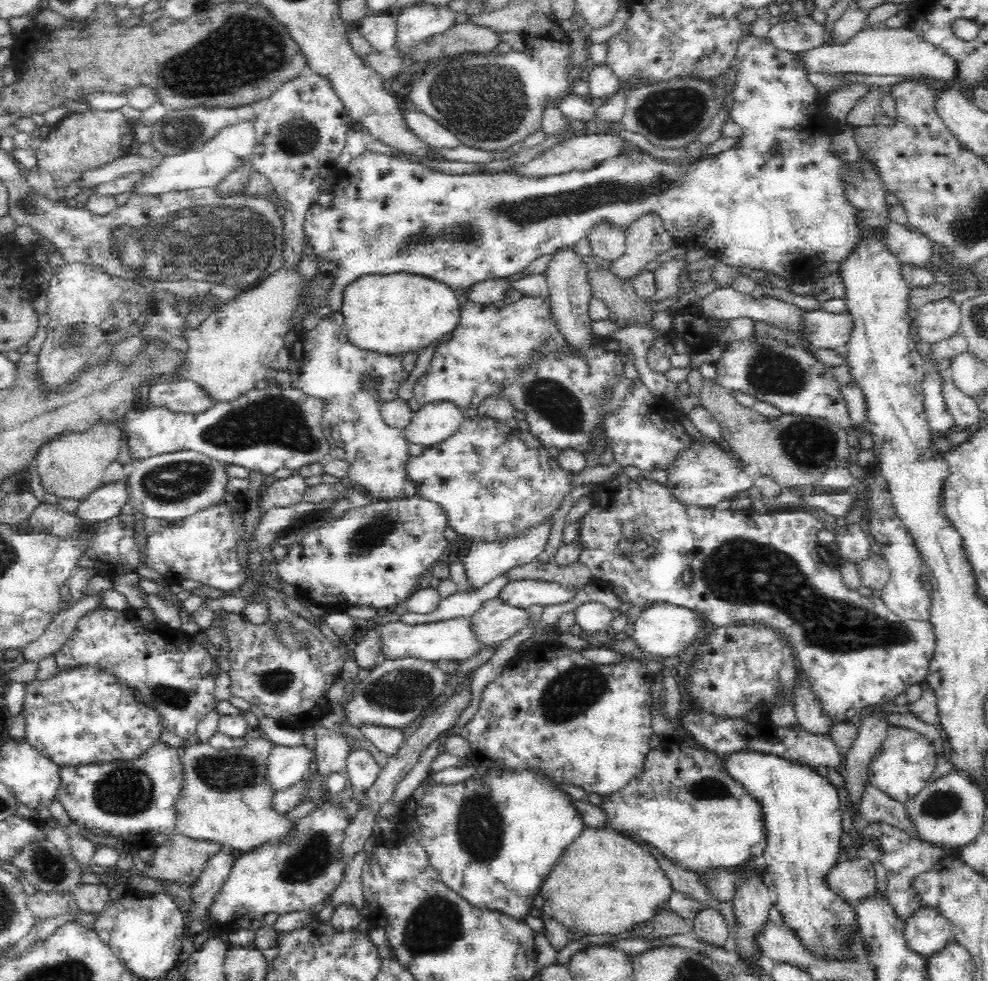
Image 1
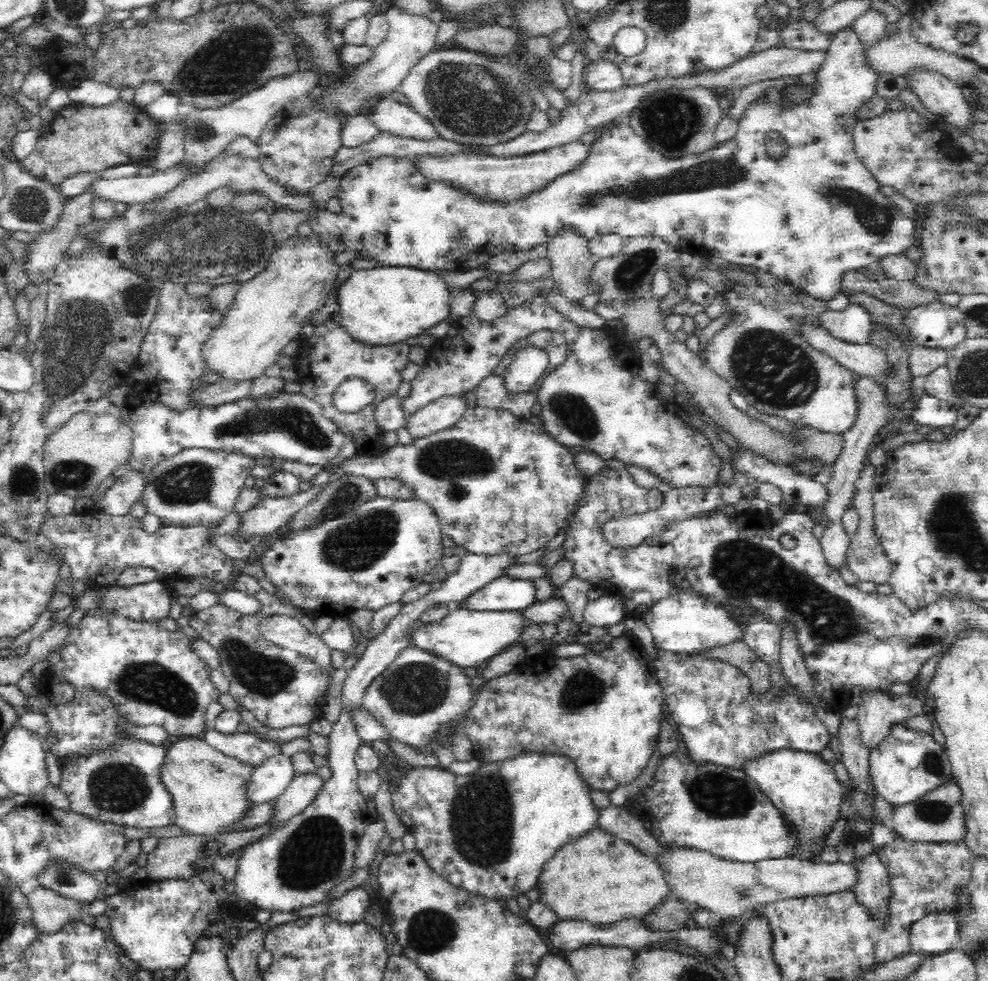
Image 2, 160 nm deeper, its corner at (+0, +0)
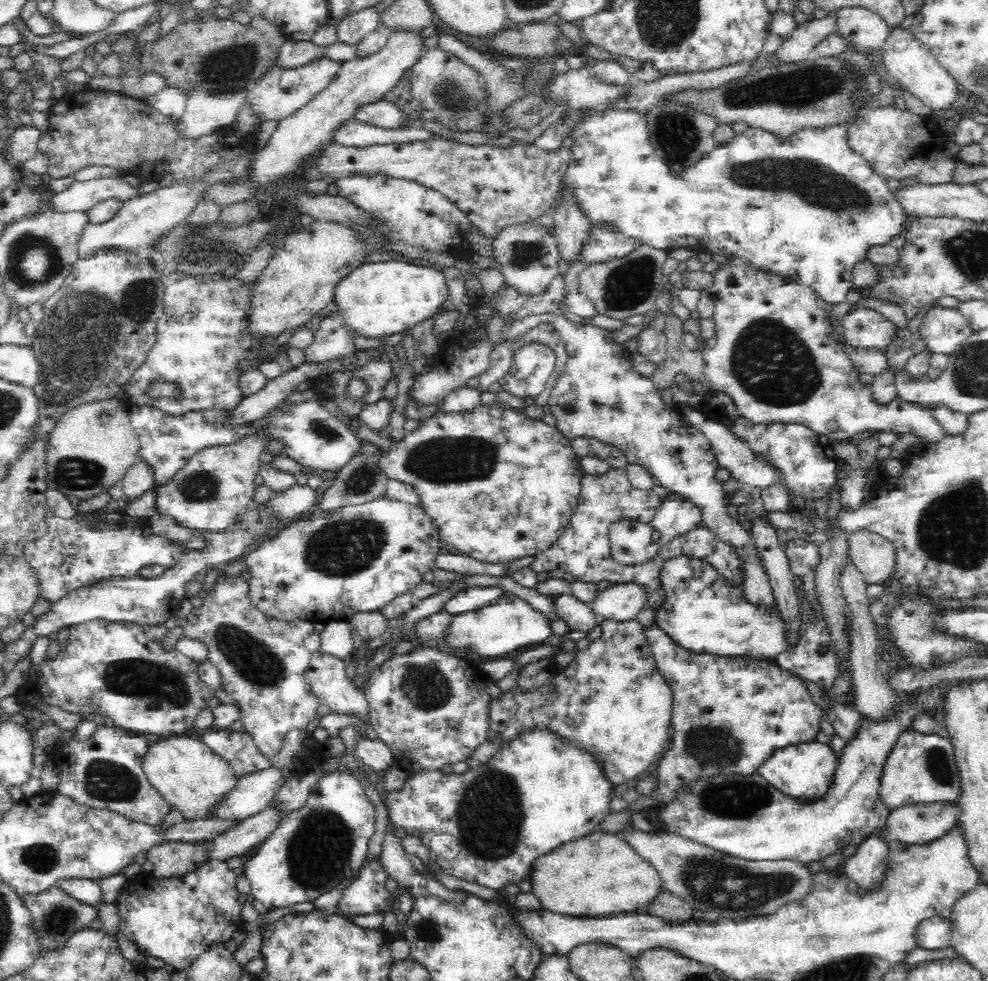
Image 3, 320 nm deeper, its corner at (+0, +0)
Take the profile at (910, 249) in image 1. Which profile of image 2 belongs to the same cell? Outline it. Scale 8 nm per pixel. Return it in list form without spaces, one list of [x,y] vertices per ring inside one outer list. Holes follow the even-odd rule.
[[[850,25],[846,28],[838,29],[832,40],[829,40],[827,60],[820,68],[820,71],[811,77],[812,90],[805,99],[788,99],[784,92],[777,92],[776,95],[762,95],[754,99],[749,107],[744,110],[739,118],[739,127],[736,136],[728,143],[719,143],[715,148],[710,148],[695,155],[684,155],[680,158],[668,158],[656,151],[653,151],[648,144],[642,140],[629,127],[628,122],[613,123],[605,129],[598,129],[598,137],[592,142],[590,156],[578,168],[574,168],[566,174],[557,176],[551,183],[545,184],[542,188],[530,191],[516,200],[491,201],[490,199],[480,199],[478,195],[468,192],[467,189],[458,187],[451,180],[428,179],[420,167],[416,167],[415,162],[407,157],[399,156],[379,156],[359,164],[357,167],[347,170],[341,177],[337,198],[340,201],[340,212],[330,212],[324,209],[318,211],[310,219],[310,226],[313,234],[317,236],[320,248],[334,252],[334,254],[344,252],[358,252],[358,260],[372,260],[378,267],[407,267],[427,272],[453,272],[462,273],[484,268],[489,266],[490,260],[498,254],[520,254],[527,253],[534,246],[548,244],[554,240],[560,232],[571,228],[578,236],[590,239],[596,235],[617,234],[622,238],[635,237],[640,235],[658,235],[669,245],[676,247],[680,253],[690,252],[701,257],[718,256],[720,260],[729,264],[751,266],[760,271],[770,273],[780,281],[789,283],[792,288],[802,294],[808,294],[814,299],[828,301],[840,292],[840,278],[847,271],[860,271],[866,267],[877,265],[884,259],[884,256],[902,256],[918,245],[919,225],[916,220],[905,216],[889,197],[880,191],[880,186],[875,178],[868,172],[868,169],[861,163],[855,153],[853,145],[853,128],[856,124],[856,112],[872,96],[876,94],[877,75],[872,67],[866,65],[863,59],[862,43],[859,36]],[[774,133],[783,136],[788,145],[788,150],[782,158],[778,160],[770,159],[767,155],[770,151],[770,138]]]

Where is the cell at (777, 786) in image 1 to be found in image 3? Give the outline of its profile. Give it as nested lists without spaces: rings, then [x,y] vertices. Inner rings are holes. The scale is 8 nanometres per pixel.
[[[812,742],[811,744],[791,745],[774,752],[758,768],[758,774],[766,783],[770,783],[780,794],[798,803],[814,803],[826,798],[834,781],[838,759],[828,746]]]

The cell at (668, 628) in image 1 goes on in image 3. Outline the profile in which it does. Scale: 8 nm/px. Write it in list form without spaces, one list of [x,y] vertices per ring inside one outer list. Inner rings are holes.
[[[680,556],[665,562],[660,572],[664,602],[654,614],[653,624],[677,647],[696,654],[720,656],[776,657],[785,650],[782,623],[777,608],[770,614],[744,599],[742,586],[729,587],[703,560]]]

